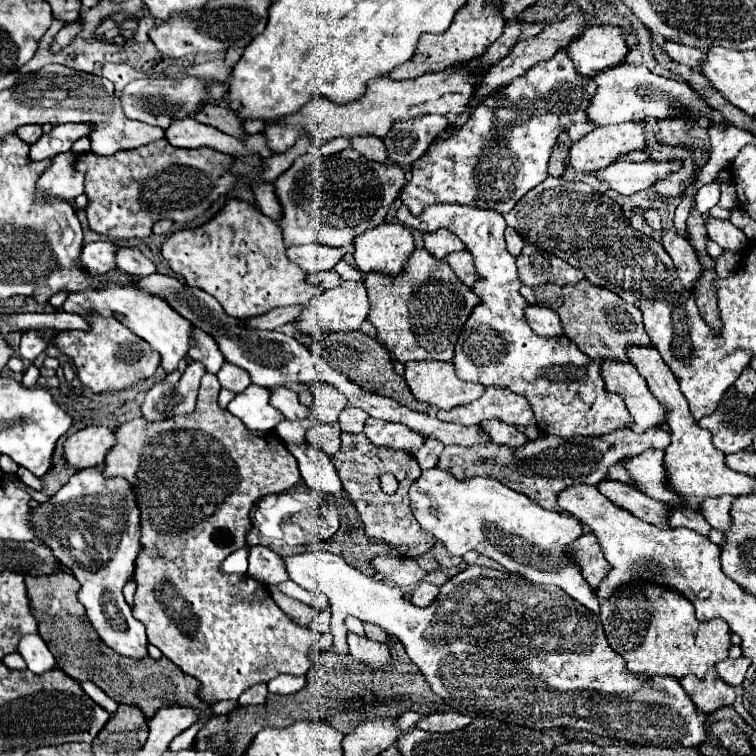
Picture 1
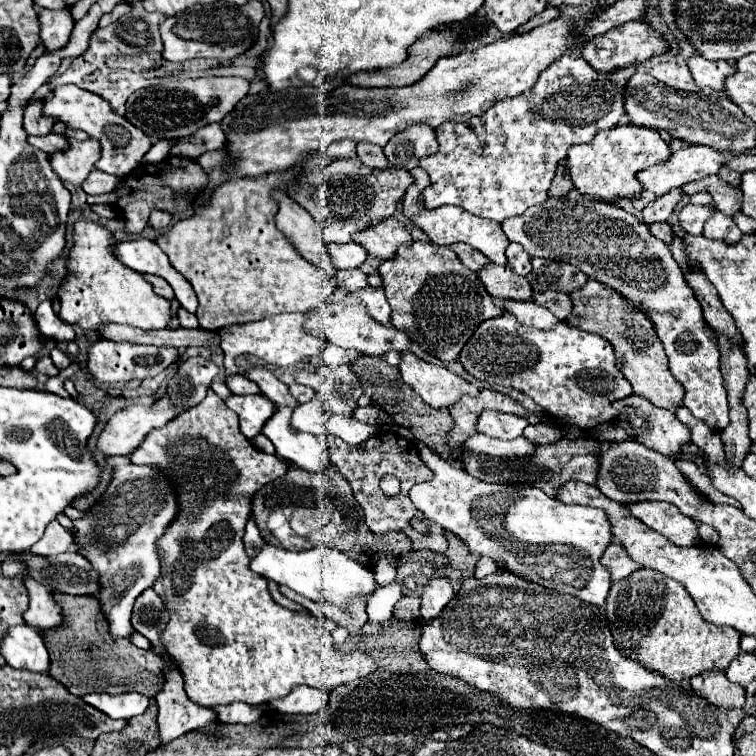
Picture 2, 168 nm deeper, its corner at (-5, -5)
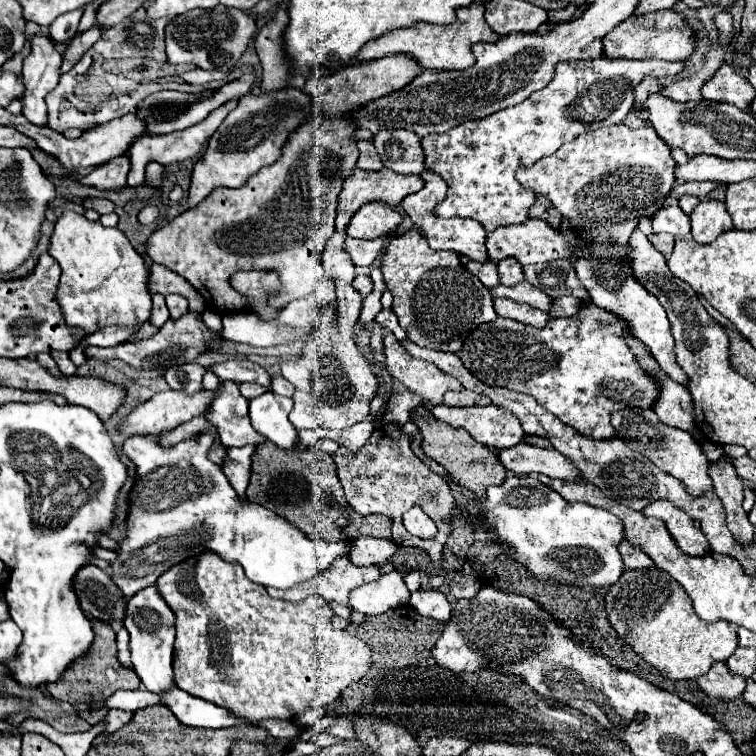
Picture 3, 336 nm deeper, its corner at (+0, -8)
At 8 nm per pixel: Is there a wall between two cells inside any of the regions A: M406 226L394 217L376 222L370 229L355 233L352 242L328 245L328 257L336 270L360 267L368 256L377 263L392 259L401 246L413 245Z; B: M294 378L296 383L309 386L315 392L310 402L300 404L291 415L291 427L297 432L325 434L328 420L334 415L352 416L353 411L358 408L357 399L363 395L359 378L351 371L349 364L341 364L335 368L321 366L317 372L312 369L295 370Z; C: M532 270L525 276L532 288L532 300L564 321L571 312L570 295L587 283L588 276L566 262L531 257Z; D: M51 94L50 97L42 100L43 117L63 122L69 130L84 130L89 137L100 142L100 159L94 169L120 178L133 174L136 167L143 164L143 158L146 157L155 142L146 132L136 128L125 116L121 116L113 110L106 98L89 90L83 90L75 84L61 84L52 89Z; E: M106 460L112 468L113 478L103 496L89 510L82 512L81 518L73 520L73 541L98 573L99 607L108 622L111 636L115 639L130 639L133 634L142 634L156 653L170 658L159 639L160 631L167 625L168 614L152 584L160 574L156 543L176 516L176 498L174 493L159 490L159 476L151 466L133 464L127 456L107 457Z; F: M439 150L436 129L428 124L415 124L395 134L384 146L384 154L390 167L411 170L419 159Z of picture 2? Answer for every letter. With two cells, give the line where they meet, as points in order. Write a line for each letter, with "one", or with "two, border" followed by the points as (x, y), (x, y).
A: two, border (352, 242), (358, 243), (369, 255)
B: one
C: two, border (532, 291), (555, 289), (557, 291), (564, 291), (569, 295)
D: one
E: two, border (151, 587), (147, 587), (134, 600), (132, 605), (130, 621), (136, 632)
F: one

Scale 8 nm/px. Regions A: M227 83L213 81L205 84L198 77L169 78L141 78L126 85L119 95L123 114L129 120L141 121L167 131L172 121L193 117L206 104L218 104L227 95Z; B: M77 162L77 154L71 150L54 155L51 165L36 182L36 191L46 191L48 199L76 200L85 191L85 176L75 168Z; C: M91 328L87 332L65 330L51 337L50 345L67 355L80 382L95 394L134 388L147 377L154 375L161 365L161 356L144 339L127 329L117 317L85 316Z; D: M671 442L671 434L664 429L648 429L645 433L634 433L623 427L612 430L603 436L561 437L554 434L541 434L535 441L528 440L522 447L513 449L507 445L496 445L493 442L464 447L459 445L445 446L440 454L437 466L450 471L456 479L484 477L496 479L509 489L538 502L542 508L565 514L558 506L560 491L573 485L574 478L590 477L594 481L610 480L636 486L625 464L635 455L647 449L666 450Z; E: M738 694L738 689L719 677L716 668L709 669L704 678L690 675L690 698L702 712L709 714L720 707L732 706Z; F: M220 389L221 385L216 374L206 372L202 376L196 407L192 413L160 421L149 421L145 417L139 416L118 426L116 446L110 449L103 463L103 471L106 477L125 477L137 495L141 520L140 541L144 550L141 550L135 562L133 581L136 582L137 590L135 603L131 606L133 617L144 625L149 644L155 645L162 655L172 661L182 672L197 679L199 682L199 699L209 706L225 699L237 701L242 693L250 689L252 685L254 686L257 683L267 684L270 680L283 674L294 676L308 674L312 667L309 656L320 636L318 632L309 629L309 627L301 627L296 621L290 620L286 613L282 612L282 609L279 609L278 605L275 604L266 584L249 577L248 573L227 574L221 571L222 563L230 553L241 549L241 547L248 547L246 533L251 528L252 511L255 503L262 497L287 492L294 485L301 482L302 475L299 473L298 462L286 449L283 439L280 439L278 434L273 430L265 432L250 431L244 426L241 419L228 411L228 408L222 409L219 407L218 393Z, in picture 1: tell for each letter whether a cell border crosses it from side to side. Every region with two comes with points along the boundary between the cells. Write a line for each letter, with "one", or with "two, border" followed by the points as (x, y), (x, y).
A: one
B: one
C: one
D: two, border (629, 459), (625, 457), (617, 460), (606, 471), (605, 479)
E: one
F: one

